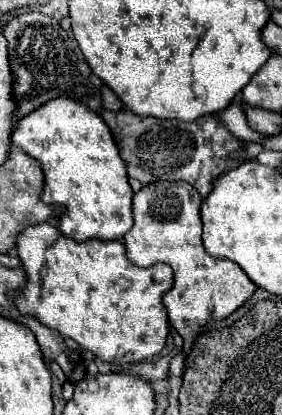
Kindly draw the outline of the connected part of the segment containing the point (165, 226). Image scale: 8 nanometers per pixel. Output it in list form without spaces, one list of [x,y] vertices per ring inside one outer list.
[[[186,183],[146,185],[138,193],[134,193],[134,227],[122,239],[126,257],[132,263],[166,263],[172,267],[174,285],[168,293],[164,293],[162,303],[168,311],[170,325],[184,339],[184,353],[192,349],[196,335],[204,329],[206,323],[226,319],[256,291],[256,285],[236,263],[228,259],[214,259],[202,247],[200,203],[200,193]]]

